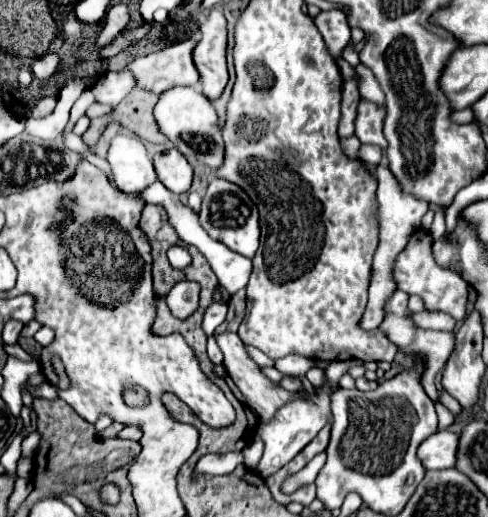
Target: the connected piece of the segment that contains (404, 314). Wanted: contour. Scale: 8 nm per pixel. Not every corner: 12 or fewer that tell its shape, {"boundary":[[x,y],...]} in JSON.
{"boundary":[[395,290],[381,330],[413,360],[437,400],[435,378],[455,348],[455,334],[415,326],[409,294]]}

